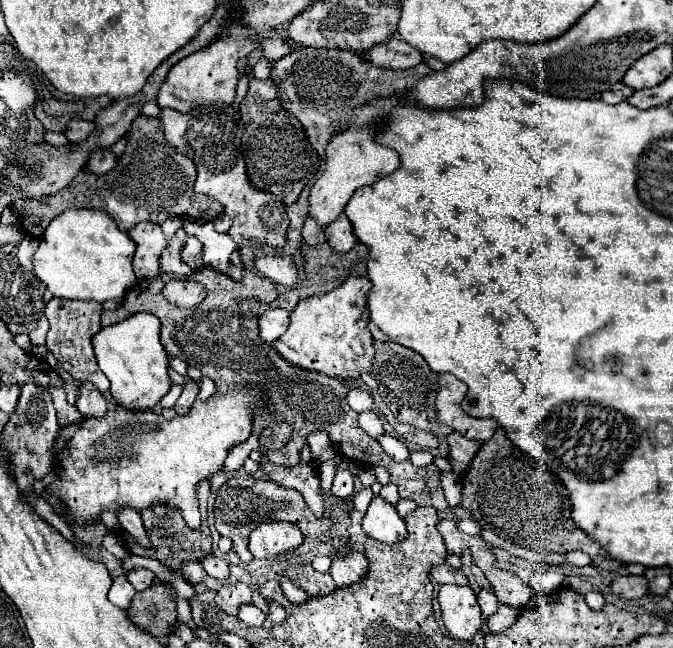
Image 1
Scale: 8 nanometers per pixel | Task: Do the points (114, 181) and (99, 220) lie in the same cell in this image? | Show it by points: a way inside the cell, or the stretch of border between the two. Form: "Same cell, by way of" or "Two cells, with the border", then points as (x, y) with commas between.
Two cells, with the border (46, 231), (50, 221), (54, 217), (61, 215), (64, 211), (86, 208), (89, 210), (107, 211), (114, 218), (118, 227), (124, 233), (129, 234)

